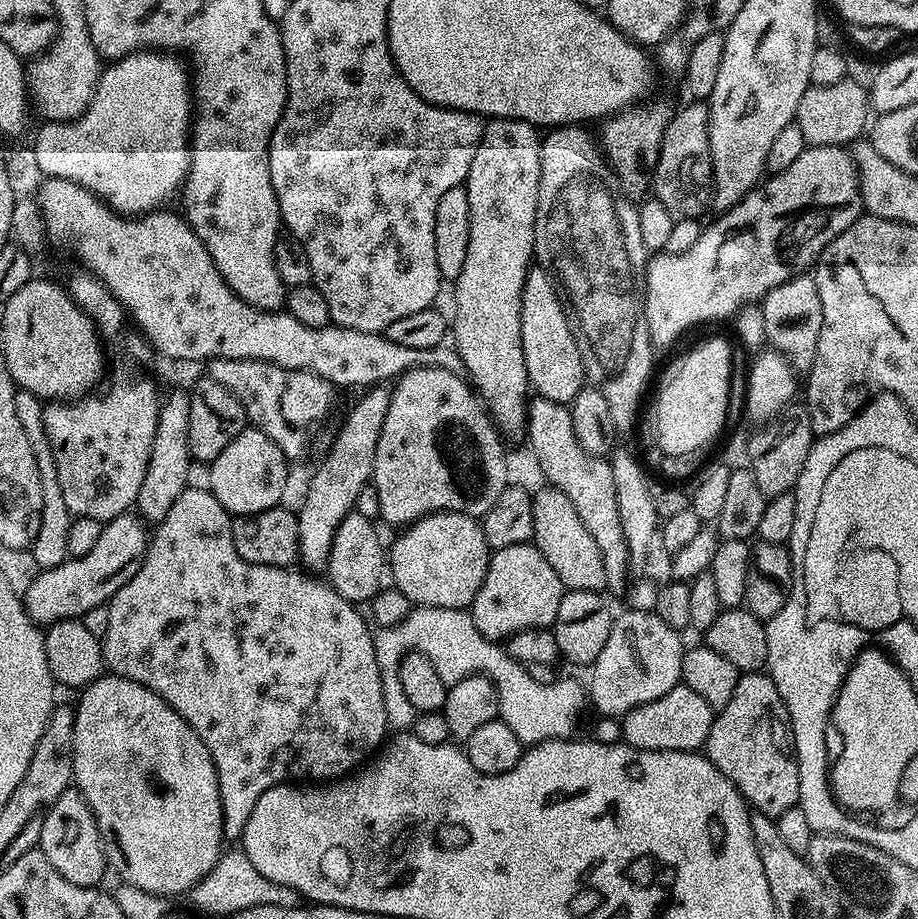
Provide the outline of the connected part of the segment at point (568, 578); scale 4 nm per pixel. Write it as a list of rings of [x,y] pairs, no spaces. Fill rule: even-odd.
[[[551,486],[535,489],[532,492],[532,505],[534,506],[534,530],[532,540],[536,549],[550,562],[554,574],[570,592],[586,590],[587,592],[603,593],[606,589],[606,570],[602,566],[602,554],[594,542],[590,530],[582,526],[582,518],[578,518],[578,510],[562,490]]]

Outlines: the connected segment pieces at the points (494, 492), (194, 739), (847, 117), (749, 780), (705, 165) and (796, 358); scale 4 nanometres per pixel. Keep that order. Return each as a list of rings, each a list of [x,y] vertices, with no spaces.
[[[412,368],[395,381],[391,393],[390,410],[386,410],[386,422],[382,422],[382,434],[376,443],[370,481],[378,490],[379,519],[407,526],[436,512],[464,512],[483,518],[490,506],[498,502],[498,494],[508,487],[510,477],[500,445],[501,433],[471,383],[463,376],[450,374],[450,370]]]
[[[105,674],[98,677],[93,684],[88,684],[79,693],[80,701],[75,701],[74,711],[74,746],[72,747],[72,778],[74,787],[86,798],[90,810],[96,819],[100,831],[100,841],[104,844],[104,859],[121,877],[123,883],[138,886],[138,890],[146,890],[155,896],[171,898],[179,892],[191,893],[192,888],[219,862],[222,849],[226,844],[224,835],[224,819],[222,818],[222,798],[218,790],[218,774],[214,762],[210,758],[210,750],[198,738],[196,731],[168,705],[158,694],[154,694],[146,686],[134,682],[125,676]]]
[[[853,78],[834,82],[834,86],[812,84],[802,94],[796,107],[795,124],[802,130],[805,145],[818,146],[851,145],[853,140],[861,139],[870,124],[870,92]]]
[[[767,671],[745,672],[730,702],[713,715],[706,745],[709,762],[731,787],[744,795],[755,811],[773,818],[800,803],[798,762],[792,745],[792,727],[778,686]]]
[[[688,102],[685,108],[677,107],[672,113],[672,120],[666,126],[666,134],[662,134],[662,150],[658,154],[656,168],[650,173],[650,192],[666,210],[670,210],[677,218],[703,217],[704,207],[712,203],[712,162],[710,148],[710,118],[708,105],[704,102]]]
[[[789,275],[786,282],[765,294],[760,309],[765,341],[787,360],[793,373],[806,374],[812,368],[818,350],[818,334],[822,330],[822,298],[818,298],[815,275]]]

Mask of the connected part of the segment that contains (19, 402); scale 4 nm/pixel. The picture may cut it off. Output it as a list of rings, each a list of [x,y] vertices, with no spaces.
[[[17,391],[14,406],[18,409],[18,419],[22,421],[22,430],[26,430],[26,438],[30,438],[30,450],[34,450],[34,458],[38,462],[38,474],[42,478],[42,526],[38,526],[38,538],[32,544],[30,557],[43,570],[58,566],[66,558],[68,547],[67,535],[73,522],[72,511],[66,506],[66,498],[62,498],[62,486],[58,486],[58,466],[54,462],[54,454],[50,450],[50,442],[46,438],[44,425],[45,405],[29,392]]]

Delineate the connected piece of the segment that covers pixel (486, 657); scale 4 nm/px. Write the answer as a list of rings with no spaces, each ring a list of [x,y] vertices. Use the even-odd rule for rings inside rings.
[[[419,606],[413,607],[412,611],[408,613],[408,617],[405,618],[398,626],[393,628],[380,628],[375,633],[374,639],[376,641],[376,657],[378,658],[378,666],[382,669],[382,675],[384,678],[384,702],[389,706],[395,706],[397,703],[404,704],[406,700],[406,694],[402,691],[402,682],[400,681],[400,661],[403,660],[405,654],[410,651],[424,652],[426,658],[430,658],[430,662],[434,662],[434,670],[438,670],[438,678],[442,678],[447,684],[454,685],[462,678],[467,676],[488,676],[496,683],[496,689],[498,690],[498,702],[500,703],[500,715],[499,719],[506,722],[506,726],[510,726],[510,730],[514,730],[514,734],[518,734],[521,744],[525,746],[531,746],[534,744],[541,744],[543,740],[562,740],[573,735],[572,732],[576,728],[576,719],[580,716],[580,711],[583,710],[584,704],[586,708],[586,688],[583,683],[580,684],[576,680],[564,680],[564,678],[558,678],[550,686],[542,686],[534,678],[530,678],[527,667],[518,663],[514,658],[510,658],[507,647],[501,646],[495,640],[487,640],[486,637],[478,630],[478,626],[474,626],[472,621],[471,611],[462,608],[422,608]]]

